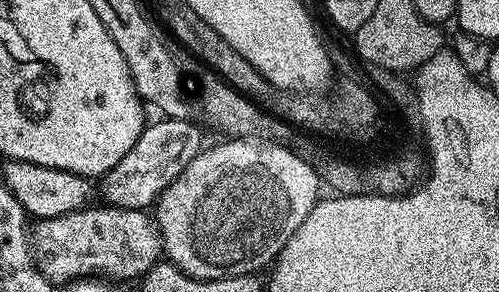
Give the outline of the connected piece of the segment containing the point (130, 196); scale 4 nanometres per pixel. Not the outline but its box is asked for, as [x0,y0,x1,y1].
[98,117,202,211]

